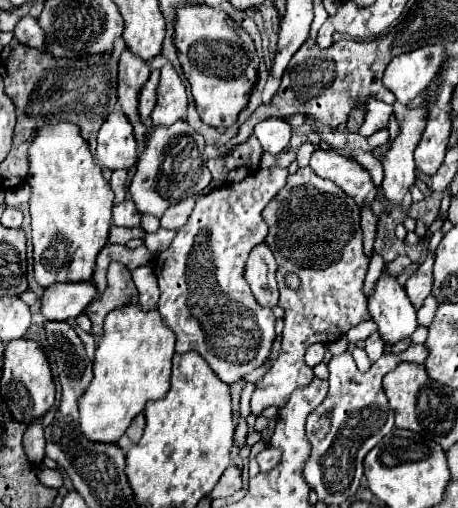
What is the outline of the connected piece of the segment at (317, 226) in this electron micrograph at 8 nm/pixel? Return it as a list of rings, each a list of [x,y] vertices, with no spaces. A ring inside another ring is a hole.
[[[311,167],[297,169],[297,173],[287,177],[287,185],[263,209],[263,219],[269,225],[265,243],[273,249],[279,265],[279,307],[285,309],[285,327],[279,357],[255,385],[251,397],[253,415],[261,415],[261,411],[271,405],[287,405],[295,389],[313,381],[313,369],[303,361],[309,345],[337,341],[351,327],[371,319],[367,313],[367,297],[363,295],[369,257],[363,253],[359,207],[347,193],[343,193],[343,189],[329,179],[315,175]],[[287,273],[299,277],[299,289],[289,289],[285,285]]]

